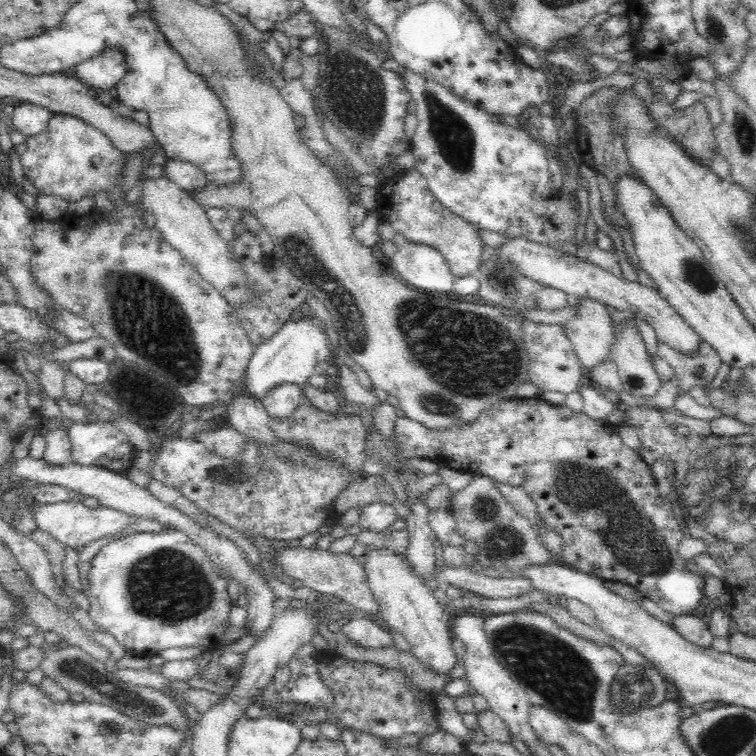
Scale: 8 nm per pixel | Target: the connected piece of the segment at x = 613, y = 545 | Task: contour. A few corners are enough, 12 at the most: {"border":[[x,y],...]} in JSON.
{"border":[[535,396],[430,430],[403,458],[512,484],[563,564],[674,615],[705,580],[618,426]]}

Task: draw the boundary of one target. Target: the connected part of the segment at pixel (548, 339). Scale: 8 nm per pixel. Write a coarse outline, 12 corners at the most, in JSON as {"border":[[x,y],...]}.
{"border":[[521,320],[528,382],[566,395],[581,362],[564,325]]}

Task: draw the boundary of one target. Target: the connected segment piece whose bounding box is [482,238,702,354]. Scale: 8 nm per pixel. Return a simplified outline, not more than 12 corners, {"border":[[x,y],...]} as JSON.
{"border":[[518,238],[495,255],[520,274],[635,312],[658,340],[699,352],[701,336],[656,290]]}

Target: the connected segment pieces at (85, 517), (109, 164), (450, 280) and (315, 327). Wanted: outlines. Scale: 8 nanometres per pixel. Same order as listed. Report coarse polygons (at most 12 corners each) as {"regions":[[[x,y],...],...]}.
{"regions":[[[75,498],[32,499],[37,528],[73,549],[118,534],[129,514]],[[52,113],[17,148],[40,194],[108,191],[131,157],[98,129]],[[407,242],[391,258],[422,292],[450,292],[455,276],[428,245]],[[316,317],[254,347],[243,390],[262,400],[304,383],[333,350]]]}

